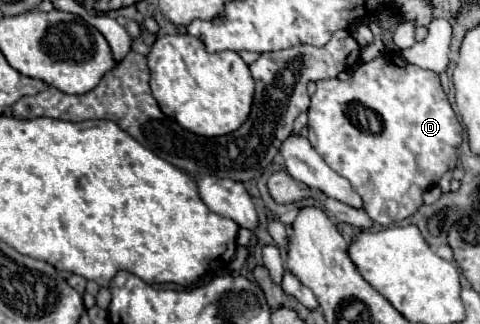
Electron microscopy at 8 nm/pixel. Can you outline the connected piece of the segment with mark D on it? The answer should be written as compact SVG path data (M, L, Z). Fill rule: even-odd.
M393 53L393 55L385 55L385 57L379 57L379 59L373 59L373 61L369 61L369 63L361 63L361 65L357 67L357 71L355 71L347 81L339 81L339 79L317 81L317 91L315 91L315 95L311 97L311 105L309 105L309 129L307 129L309 133L307 133L307 139L309 139L309 143L313 145L313 149L323 157L323 161L325 161L335 173L339 173L341 177L349 179L349 183L353 185L353 189L363 197L363 211L365 211L373 221L377 221L377 223L381 223L381 225L391 225L391 223L399 223L399 221L407 219L409 215L413 215L413 213L423 205L423 193L425 193L429 187L437 185L439 179L441 179L441 175L443 175L445 171L449 171L449 169L455 167L455 163L457 163L457 149L459 149L459 145L461 145L461 141L463 141L463 127L459 127L459 125L461 125L461 123L459 123L455 111L451 109L451 105L449 105L449 101L447 101L447 95L443 93L443 87L441 87L441 83L439 83L439 75L437 75L435 71L429 71L429 69L421 69L421 67L417 67L417 65L411 65L411 63L407 63L405 59L401 59L397 53ZM357 105L373 111L373 113L371 113L371 119L367 119L367 125L365 125L365 123L361 125L359 121L355 123L355 121L351 119L351 109L357 107Z

